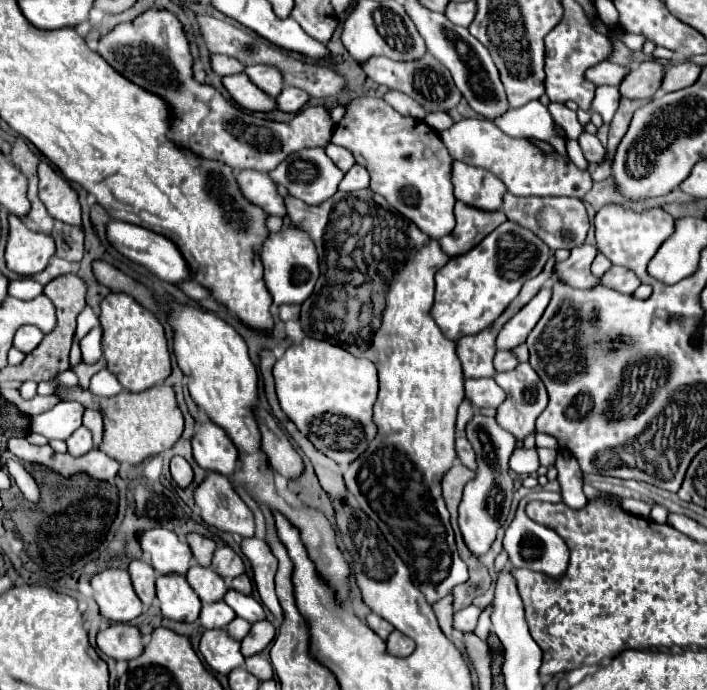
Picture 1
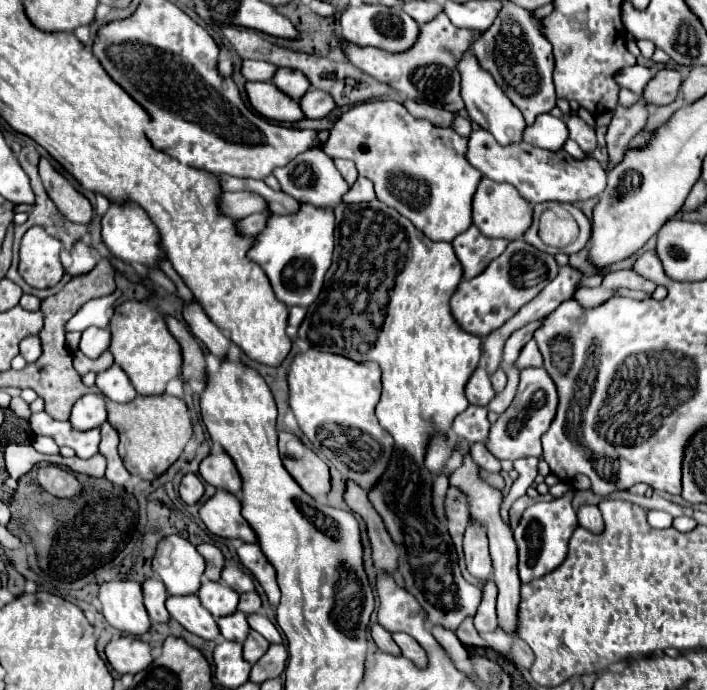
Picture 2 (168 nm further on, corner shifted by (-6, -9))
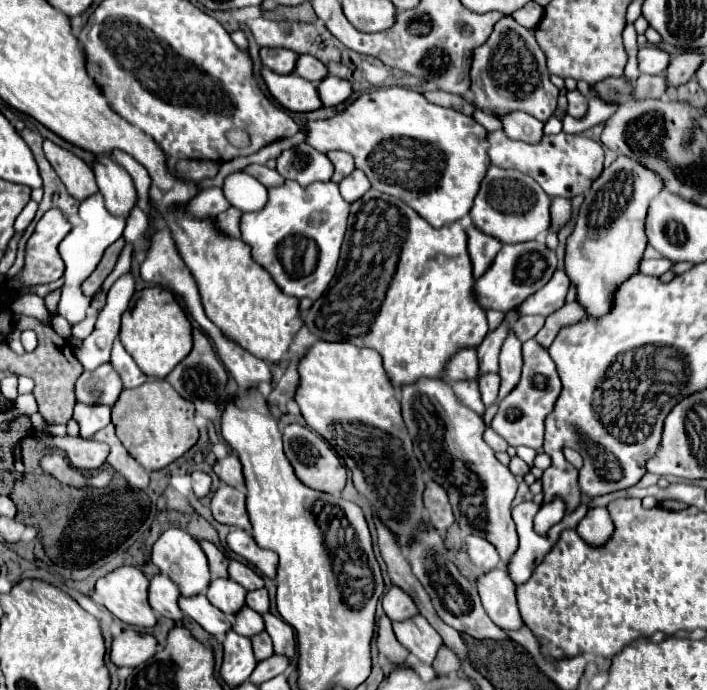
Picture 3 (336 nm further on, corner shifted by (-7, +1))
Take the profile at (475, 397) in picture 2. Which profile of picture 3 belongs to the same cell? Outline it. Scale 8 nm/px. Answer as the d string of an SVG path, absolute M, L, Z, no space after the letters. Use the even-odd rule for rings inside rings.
M458 350L456 354L452 354L454 358L450 358L444 366L444 378L448 382L456 382L456 380L464 380L464 378L478 378L478 356L476 350Z

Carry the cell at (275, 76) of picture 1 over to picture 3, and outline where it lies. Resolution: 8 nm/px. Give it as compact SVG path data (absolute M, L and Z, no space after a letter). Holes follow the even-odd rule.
M304 54L304 56L298 58L298 64L296 64L294 72L304 76L310 82L322 82L328 76L328 68L318 58L314 58L310 54Z

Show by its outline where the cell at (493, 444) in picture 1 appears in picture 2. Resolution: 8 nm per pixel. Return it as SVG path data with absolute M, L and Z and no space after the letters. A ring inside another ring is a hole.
M469 522L463 538L463 550L465 550L465 562L469 574L473 574L479 580L485 580L491 576L491 554L487 548L487 532L483 532L483 524Z

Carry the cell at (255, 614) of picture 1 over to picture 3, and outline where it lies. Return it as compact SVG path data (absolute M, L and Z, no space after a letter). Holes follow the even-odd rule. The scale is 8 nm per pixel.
M264 614L266 632L270 634L274 642L274 654L282 654L286 658L294 658L296 654L296 642L294 642L294 630L284 620L276 618L274 614Z

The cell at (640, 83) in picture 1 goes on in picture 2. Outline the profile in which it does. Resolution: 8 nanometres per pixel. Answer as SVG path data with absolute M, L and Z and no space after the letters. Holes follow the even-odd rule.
M663 68L647 82L647 88L643 90L641 96L643 96L643 100L647 100L647 104L655 104L655 106L671 104L679 92L681 80L683 78L677 70Z

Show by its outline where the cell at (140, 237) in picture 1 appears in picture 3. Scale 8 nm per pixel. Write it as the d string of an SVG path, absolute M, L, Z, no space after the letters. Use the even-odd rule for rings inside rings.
M96 156L92 162L92 170L98 182L98 190L104 196L106 208L112 214L122 214L126 218L138 200L130 174L110 156Z

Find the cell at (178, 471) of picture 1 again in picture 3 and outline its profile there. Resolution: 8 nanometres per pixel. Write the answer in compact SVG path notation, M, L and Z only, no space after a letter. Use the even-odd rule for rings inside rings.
M194 472L192 474L192 488L196 498L204 498L212 488L212 478L206 472Z

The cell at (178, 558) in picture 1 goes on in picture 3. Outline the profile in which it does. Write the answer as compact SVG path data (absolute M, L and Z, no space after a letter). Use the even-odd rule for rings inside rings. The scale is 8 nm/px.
M168 528L154 544L152 550L152 562L160 568L162 574L166 574L174 584L178 584L182 596L196 596L202 594L208 588L208 582L212 580L208 570L206 554L202 552L200 544L184 530L180 528Z

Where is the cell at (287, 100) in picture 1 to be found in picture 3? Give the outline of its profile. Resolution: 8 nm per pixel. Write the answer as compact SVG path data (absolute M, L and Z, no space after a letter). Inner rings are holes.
M336 76L324 78L324 82L318 86L318 90L320 90L320 100L324 106L338 106L352 96L352 84L348 80L336 78Z

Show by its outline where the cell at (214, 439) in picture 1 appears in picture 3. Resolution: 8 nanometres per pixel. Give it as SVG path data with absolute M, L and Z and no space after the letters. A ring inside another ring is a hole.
M230 454L230 456L226 456L224 460L216 462L214 472L216 472L216 474L218 474L218 478L220 478L222 482L226 482L228 486L234 486L234 488L244 490L242 464L240 464L240 460L238 460L238 456L236 456L236 454Z

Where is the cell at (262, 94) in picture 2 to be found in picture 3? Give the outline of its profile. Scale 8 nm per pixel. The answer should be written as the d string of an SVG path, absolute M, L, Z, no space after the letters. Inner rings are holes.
M268 68L262 70L262 76L266 80L266 86L270 90L270 94L290 112L312 112L312 110L318 110L322 108L322 102L320 102L320 96L318 96L318 88L314 82L306 82L306 78L298 76L298 74L278 74L278 72L272 72Z

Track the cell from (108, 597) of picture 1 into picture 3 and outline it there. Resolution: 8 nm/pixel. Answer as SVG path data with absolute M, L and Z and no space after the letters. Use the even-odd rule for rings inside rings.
M122 566L96 582L102 604L122 622L152 628L156 616L148 604L148 578L134 566Z

